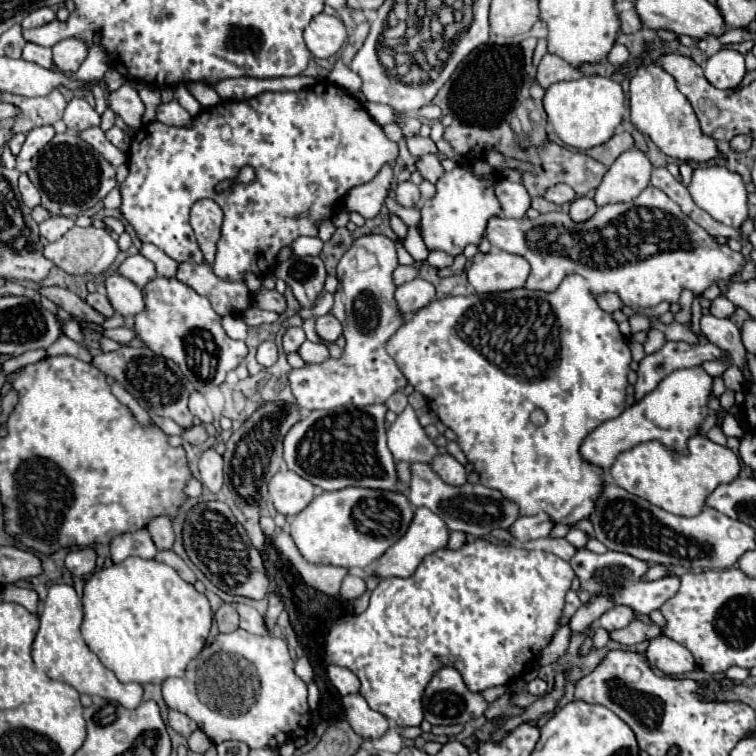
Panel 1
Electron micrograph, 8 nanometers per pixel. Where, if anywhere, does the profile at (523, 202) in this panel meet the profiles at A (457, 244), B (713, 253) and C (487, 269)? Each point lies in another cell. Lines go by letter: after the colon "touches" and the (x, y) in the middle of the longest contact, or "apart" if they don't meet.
A: touches (497, 198)
B: touches (513, 218)
C: apart

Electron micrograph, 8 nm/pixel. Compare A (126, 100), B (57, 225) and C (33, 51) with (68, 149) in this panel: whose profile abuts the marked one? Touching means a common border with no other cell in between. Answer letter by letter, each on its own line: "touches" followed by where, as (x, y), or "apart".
A: apart
B: touches (62, 215)
C: apart

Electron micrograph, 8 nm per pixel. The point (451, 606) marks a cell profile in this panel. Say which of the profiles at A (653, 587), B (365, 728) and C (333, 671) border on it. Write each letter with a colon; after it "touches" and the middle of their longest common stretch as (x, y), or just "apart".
A: touches (572, 568)
B: touches (374, 708)
C: touches (350, 670)

